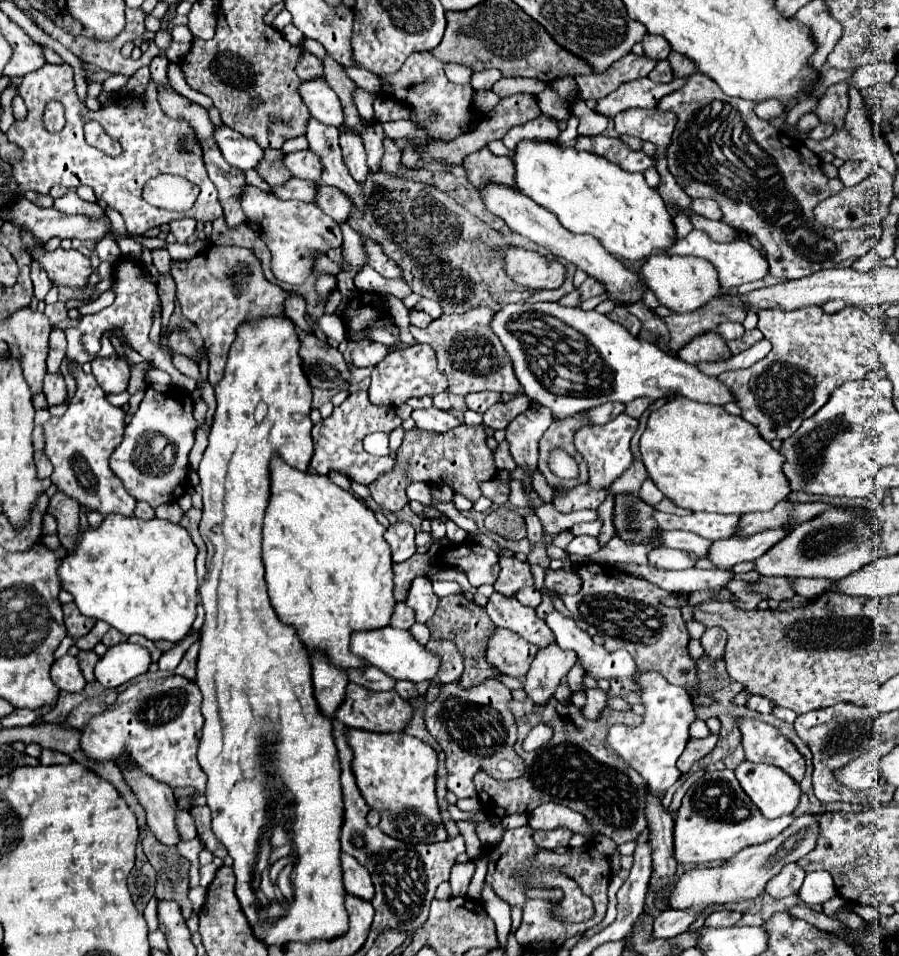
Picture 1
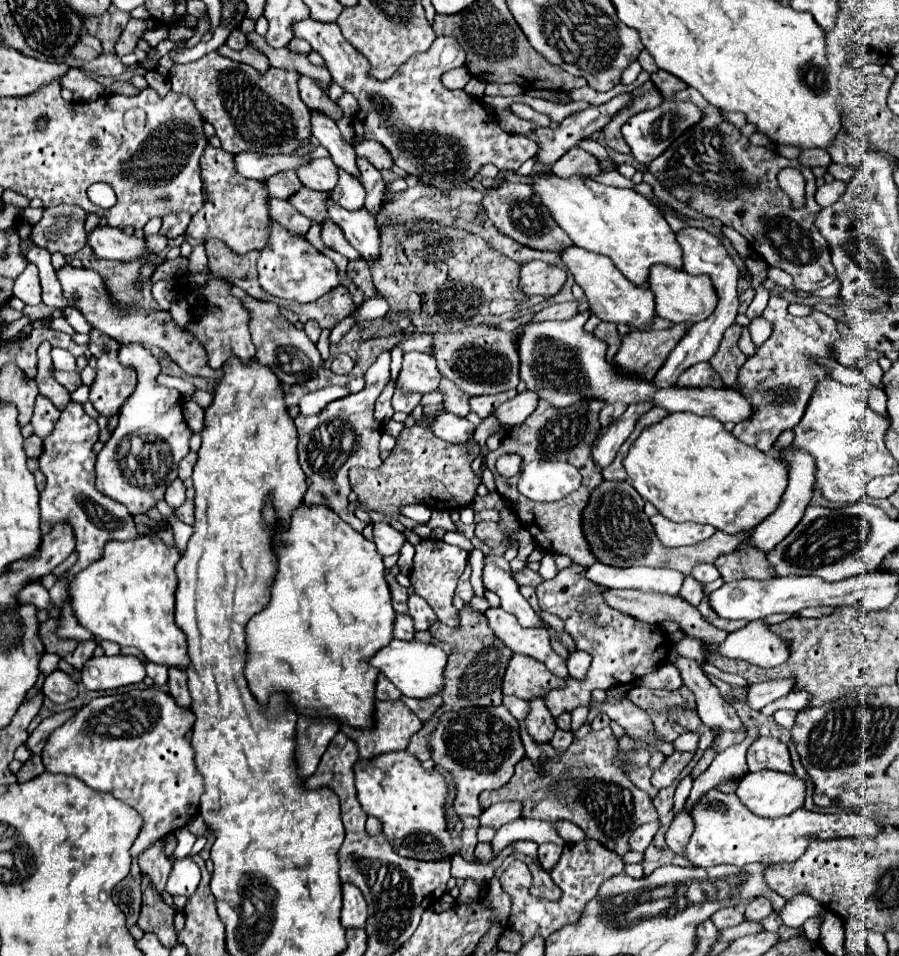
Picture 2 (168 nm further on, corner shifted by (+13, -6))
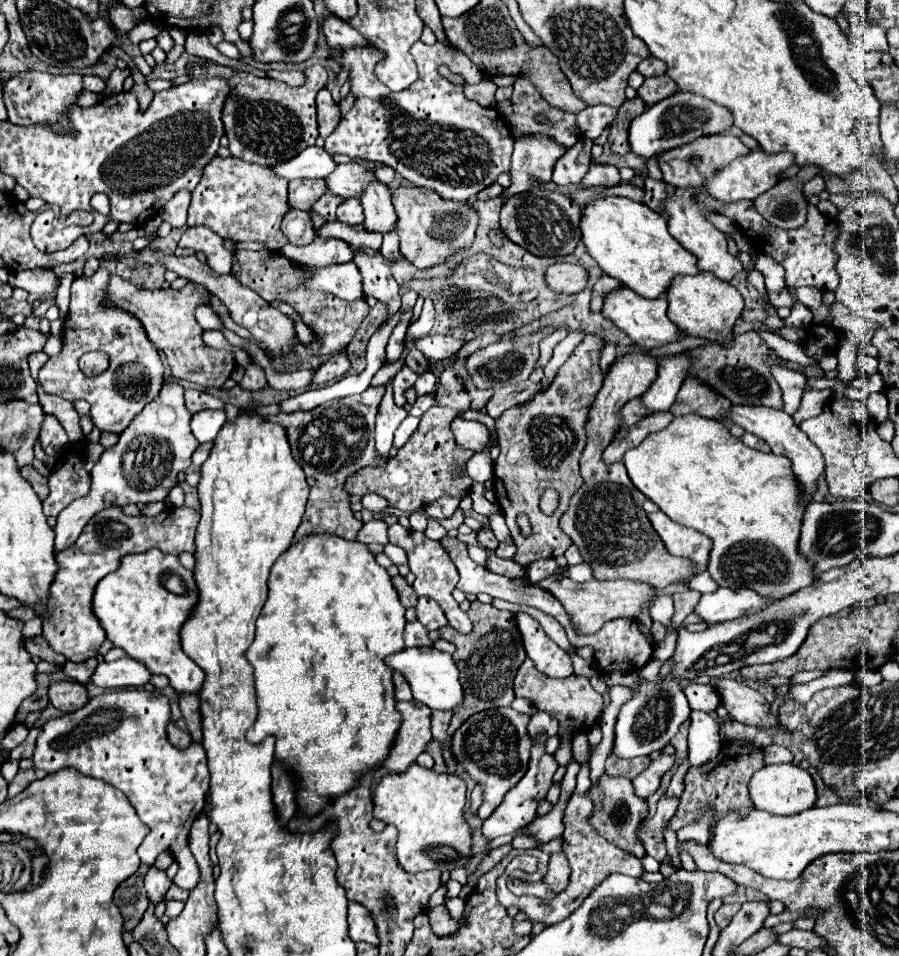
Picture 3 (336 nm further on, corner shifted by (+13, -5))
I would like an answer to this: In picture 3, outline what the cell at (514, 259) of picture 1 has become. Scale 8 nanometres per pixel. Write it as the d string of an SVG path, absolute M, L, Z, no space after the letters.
M554 263L546 269L544 275L548 287L552 287L552 291L556 293L580 293L588 281L586 269L580 265L572 265L572 263Z

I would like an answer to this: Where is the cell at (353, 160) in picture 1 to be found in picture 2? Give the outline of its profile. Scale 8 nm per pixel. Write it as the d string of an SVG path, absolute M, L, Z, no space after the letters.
M340 170L340 180L332 192L332 200L338 206L342 206L344 210L356 212L356 210L364 208L364 198L366 198L364 186L354 176L348 176L348 174L344 174L344 170Z

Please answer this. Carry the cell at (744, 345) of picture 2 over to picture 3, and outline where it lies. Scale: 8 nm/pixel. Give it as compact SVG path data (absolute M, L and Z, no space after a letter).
M770 365L770 373L774 375L776 383L780 385L782 393L784 393L784 411L788 415L792 415L800 405L806 377L798 371L792 371L792 369L782 367L782 365Z

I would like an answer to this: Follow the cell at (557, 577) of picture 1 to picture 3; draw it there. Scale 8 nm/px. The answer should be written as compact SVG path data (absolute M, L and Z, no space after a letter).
M490 555L486 567L492 573L498 573L498 575L504 575L504 577L510 577L510 579L524 579L526 577L526 569L520 567L520 563L508 561L508 559L500 559L496 555Z

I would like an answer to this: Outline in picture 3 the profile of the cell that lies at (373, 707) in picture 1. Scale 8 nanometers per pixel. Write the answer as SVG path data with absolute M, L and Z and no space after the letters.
M398 701L396 709L402 715L400 731L392 743L388 759L382 763L388 771L406 771L408 765L424 751L426 743L432 739L430 733L430 709L418 701Z

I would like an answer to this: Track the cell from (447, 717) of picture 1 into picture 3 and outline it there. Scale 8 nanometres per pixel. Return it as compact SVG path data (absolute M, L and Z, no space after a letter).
M498 707L480 711L466 719L464 725L454 733L450 753L460 767L478 783L484 785L482 805L478 817L484 821L504 799L504 795L522 779L528 769L528 757L532 739L528 735L530 717L514 711L512 707Z

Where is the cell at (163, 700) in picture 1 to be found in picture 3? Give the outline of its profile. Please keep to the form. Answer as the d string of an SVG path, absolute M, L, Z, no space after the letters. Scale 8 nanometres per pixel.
M108 691L90 699L78 711L46 721L32 759L46 773L74 767L88 777L102 779L120 789L134 805L138 817L150 827L150 833L138 847L140 861L152 865L152 859L160 853L160 843L176 843L172 855L180 869L174 885L192 891L200 881L200 869L186 843L194 819L204 811L210 775L200 743L192 741L186 749L178 749L168 741L166 727L170 719L168 697L160 691Z

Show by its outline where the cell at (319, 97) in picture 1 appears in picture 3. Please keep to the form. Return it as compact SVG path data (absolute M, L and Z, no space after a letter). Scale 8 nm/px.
M376 181L376 183L368 183L368 187L364 187L364 195L360 197L362 207L364 207L364 225L370 231L390 231L394 221L396 221L396 213L392 207L392 197L390 191L384 183Z

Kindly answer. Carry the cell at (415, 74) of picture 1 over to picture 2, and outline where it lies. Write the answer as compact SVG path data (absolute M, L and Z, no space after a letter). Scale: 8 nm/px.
M308 18L308 20L302 20L300 24L294 24L292 32L296 38L304 38L312 46L312 50L324 58L326 68L330 70L334 82L338 82L346 92L356 96L358 112L352 120L352 126L354 126L352 144L356 146L364 140L380 142L390 152L394 164L400 166L402 170L406 170L406 174L416 176L422 184L436 186L438 190L448 192L448 190L452 190L456 186L464 186L468 180L472 180L484 164L494 164L500 170L518 170L528 158L534 156L536 146L532 144L532 140L528 140L526 136L516 136L516 134L504 132L496 124L496 116L488 114L488 110L482 106L482 102L478 98L468 96L464 90L448 90L442 86L440 78L444 72L466 66L466 52L456 42L456 38L438 36L426 52L414 54L406 62L408 66L402 66L400 72L396 72L396 76L392 76L386 82L380 82L380 80L368 78L368 70L370 70L368 60L342 36L338 24L320 24L320 22Z

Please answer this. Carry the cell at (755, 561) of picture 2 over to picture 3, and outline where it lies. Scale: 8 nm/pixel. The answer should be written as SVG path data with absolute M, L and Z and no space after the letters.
M682 415L674 417L666 429L648 435L638 447L630 449L624 455L624 465L632 483L672 521L706 533L712 539L714 547L710 551L708 573L720 587L748 587L764 597L774 595L780 599L808 587L816 579L812 565L796 551L804 507L800 507L798 483L786 457L746 447L740 439L730 435L724 421L704 419L700 415Z

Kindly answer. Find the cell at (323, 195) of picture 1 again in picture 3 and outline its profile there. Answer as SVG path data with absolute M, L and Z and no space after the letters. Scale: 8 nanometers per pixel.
M316 237L306 247L294 247L288 243L286 247L282 247L280 253L284 253L292 261L316 267L326 267L332 263L348 263L354 257L354 251L352 247L348 247L348 243L340 243L340 239L320 239L320 237Z

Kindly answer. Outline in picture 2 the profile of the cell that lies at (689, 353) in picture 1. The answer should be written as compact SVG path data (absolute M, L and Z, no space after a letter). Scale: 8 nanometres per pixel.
M708 362L704 364L696 364L692 368L688 368L688 372L684 372L678 380L680 388L724 388L720 376L716 376L716 372L712 370L712 366Z

